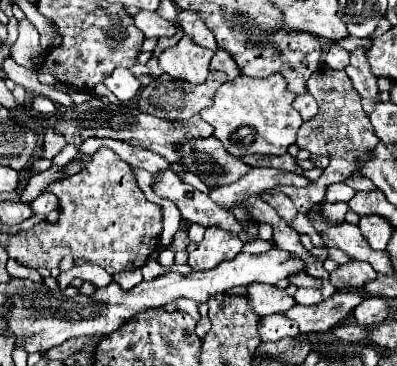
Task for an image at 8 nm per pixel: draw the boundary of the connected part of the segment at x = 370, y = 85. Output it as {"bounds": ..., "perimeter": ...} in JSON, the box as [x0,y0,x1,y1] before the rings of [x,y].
{"bounds":[345,47,379,101],"perimeter":[[[357,47],[351,51],[349,65],[345,67],[345,73],[353,81],[353,87],[359,91],[361,97],[379,101],[379,89],[377,89],[377,77],[371,73],[367,63],[367,51],[363,47]]]}

